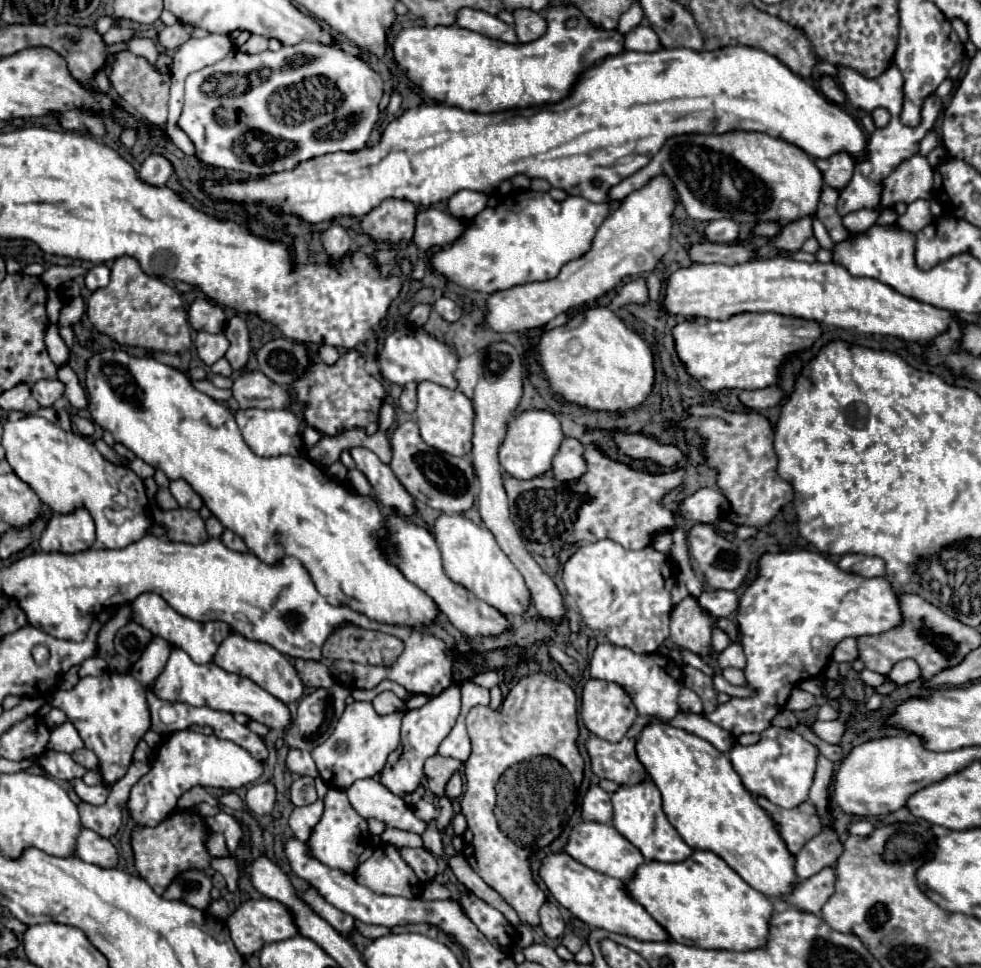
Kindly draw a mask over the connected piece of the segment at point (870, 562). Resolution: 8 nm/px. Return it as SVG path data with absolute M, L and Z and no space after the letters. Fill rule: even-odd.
M843 555L839 567L847 573L857 573L861 577L885 577L885 563L879 557Z

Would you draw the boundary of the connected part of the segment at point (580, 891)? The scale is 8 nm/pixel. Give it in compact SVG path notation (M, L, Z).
M567 853L549 855L543 861L543 867L539 869L539 877L551 891L557 903L567 907L575 917L585 921L591 927L599 927L611 933L621 933L639 941L667 941L669 933L645 911L645 907L633 897L629 897L625 883L619 879L613 879L609 875L603 875L599 871L593 871L585 867L583 863L575 861Z

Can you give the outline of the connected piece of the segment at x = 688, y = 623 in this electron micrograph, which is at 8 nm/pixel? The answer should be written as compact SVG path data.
M685 597L671 611L671 633L669 639L679 649L689 649L699 657L707 659L711 653L711 631L713 617L697 603L695 597Z

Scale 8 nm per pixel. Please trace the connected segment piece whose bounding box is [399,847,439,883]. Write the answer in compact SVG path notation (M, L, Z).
M399 849L403 859L411 865L411 869L415 871L415 875L427 883L427 881L433 881L435 875L437 875L437 859L433 853L429 853L427 849Z

